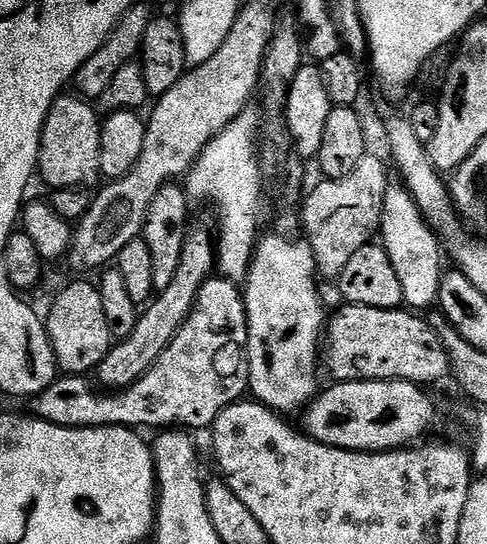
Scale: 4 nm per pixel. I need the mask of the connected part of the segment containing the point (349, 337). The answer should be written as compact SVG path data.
M360 304L342 305L339 313L328 319L325 329L325 368L339 382L349 380L407 380L411 384L428 386L448 379L451 363L441 338L422 315L399 308L374 308Z

